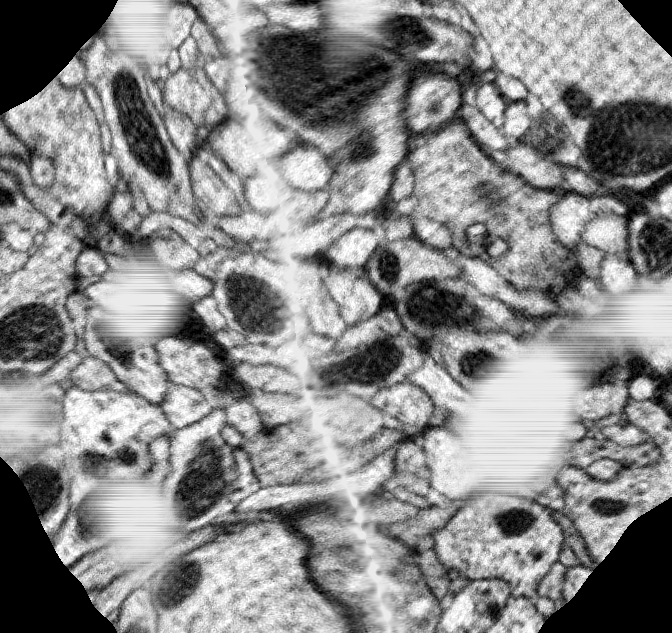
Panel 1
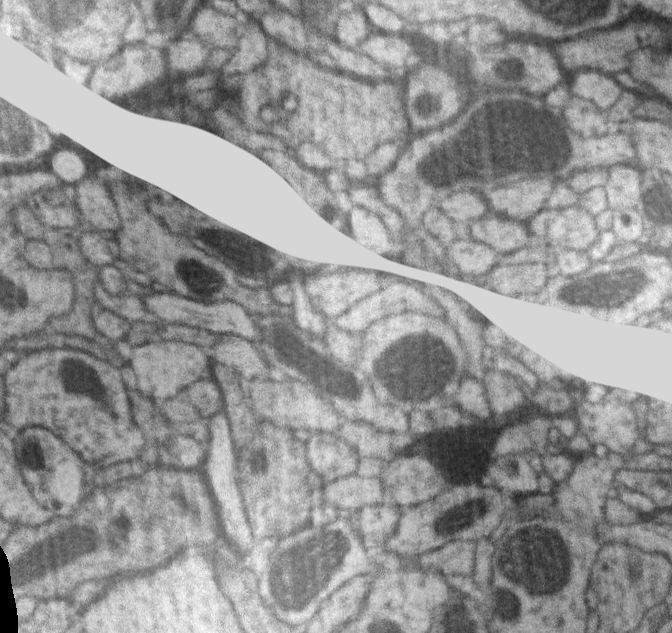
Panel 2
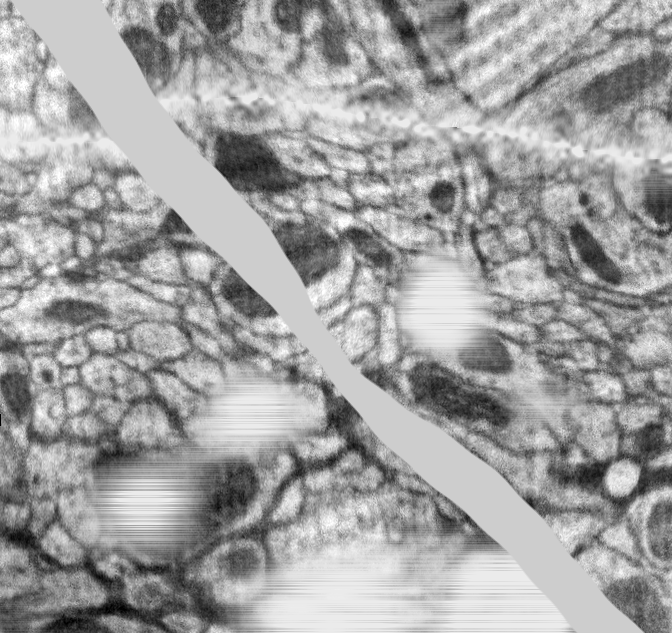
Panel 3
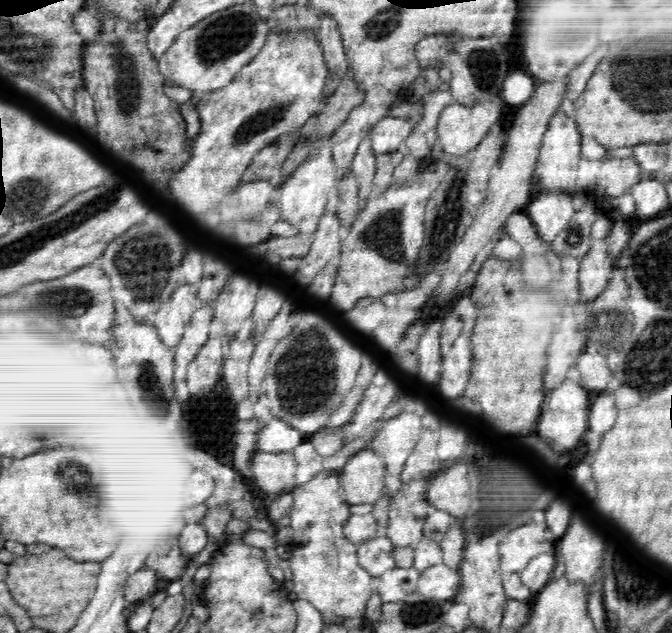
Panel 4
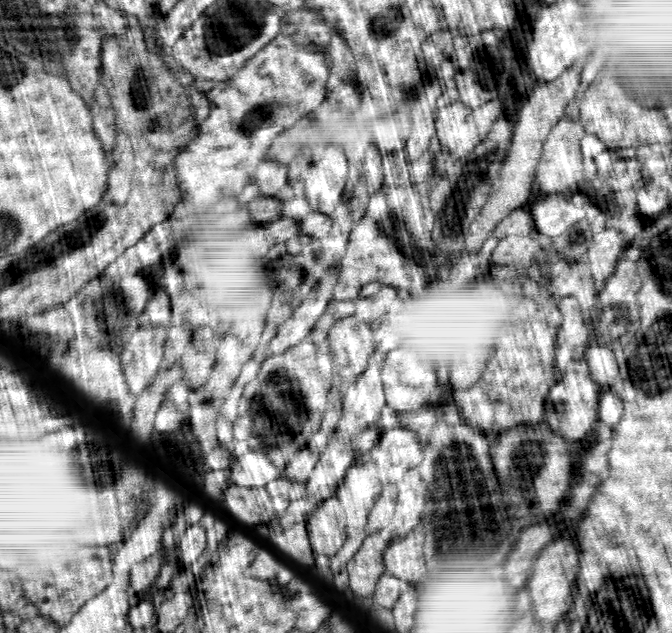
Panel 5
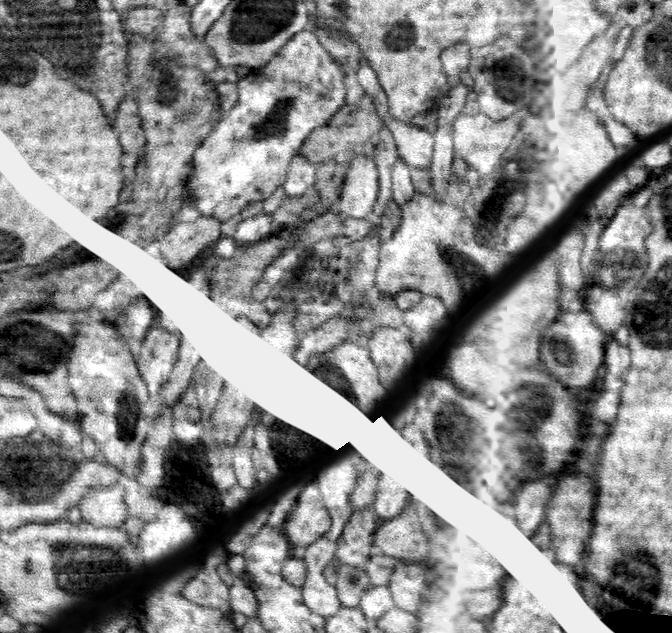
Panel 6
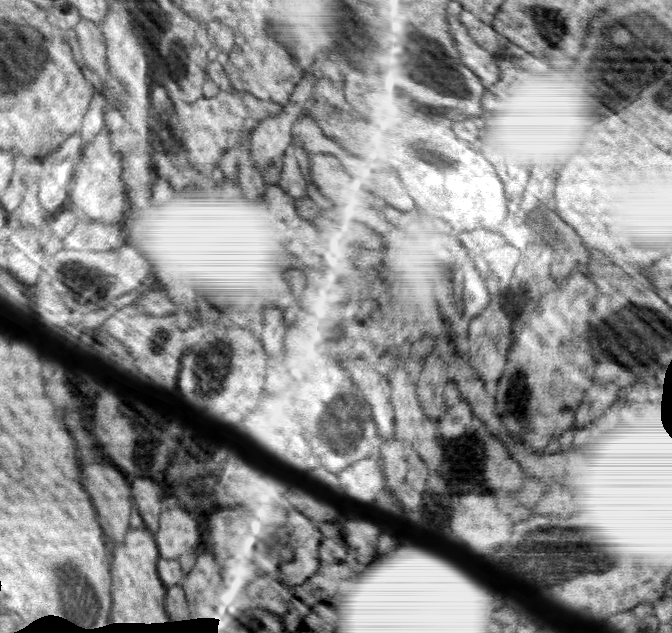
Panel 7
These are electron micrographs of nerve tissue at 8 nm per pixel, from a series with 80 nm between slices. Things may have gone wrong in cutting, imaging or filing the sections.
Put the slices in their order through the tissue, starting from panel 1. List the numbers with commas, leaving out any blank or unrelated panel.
1, 2, 3, 4, 5, 6, 7

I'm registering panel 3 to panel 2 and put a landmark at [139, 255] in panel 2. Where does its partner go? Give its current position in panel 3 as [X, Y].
[561, 381]

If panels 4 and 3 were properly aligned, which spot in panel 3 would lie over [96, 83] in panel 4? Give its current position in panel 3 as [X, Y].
[602, 57]

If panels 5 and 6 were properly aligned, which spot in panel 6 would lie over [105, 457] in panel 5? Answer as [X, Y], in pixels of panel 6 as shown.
[89, 556]

